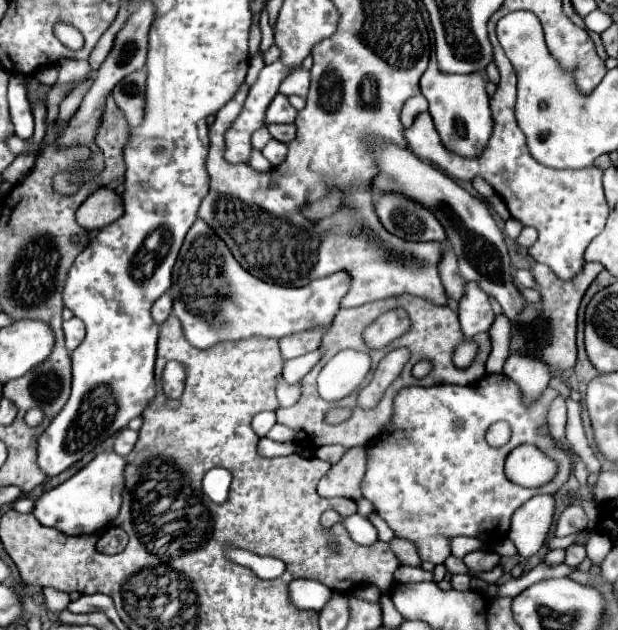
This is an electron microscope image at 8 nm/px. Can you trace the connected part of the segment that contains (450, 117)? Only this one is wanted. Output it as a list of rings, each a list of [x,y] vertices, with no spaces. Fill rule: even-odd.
[[[435,55],[429,61],[427,71],[421,77],[421,93],[429,101],[429,113],[439,129],[439,137],[445,147],[461,157],[477,157],[483,153],[491,131],[493,131],[493,117],[487,103],[485,83],[479,75],[451,75],[443,73],[437,67]]]

